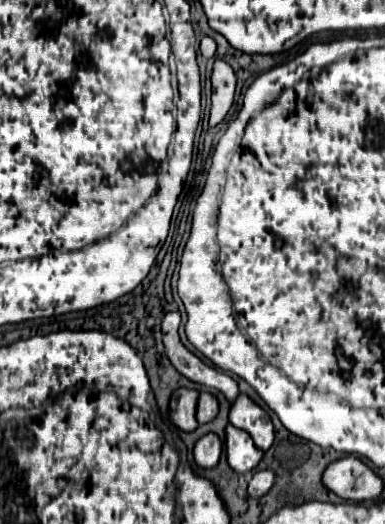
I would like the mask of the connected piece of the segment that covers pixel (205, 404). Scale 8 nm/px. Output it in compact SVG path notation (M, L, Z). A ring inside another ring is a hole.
M201 393L199 403L197 403L197 421L199 423L209 423L215 419L215 415L219 413L219 401L213 393Z

